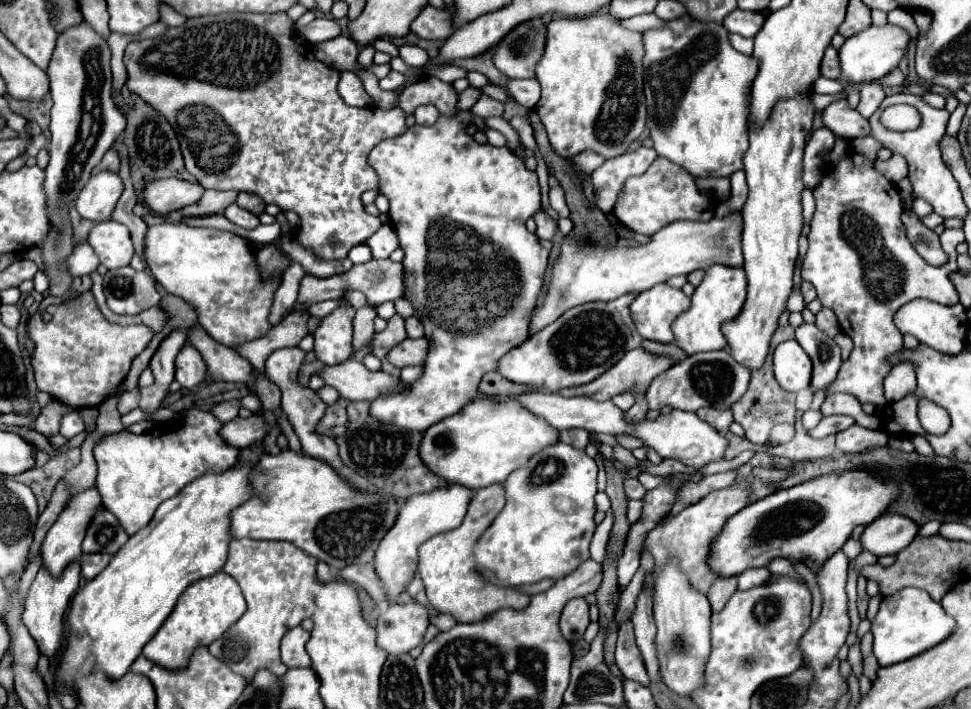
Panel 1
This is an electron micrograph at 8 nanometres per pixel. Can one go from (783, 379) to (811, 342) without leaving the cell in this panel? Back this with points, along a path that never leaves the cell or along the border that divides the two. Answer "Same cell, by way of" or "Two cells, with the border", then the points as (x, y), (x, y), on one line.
Two cells, with the border (795, 339), (806, 351), (810, 360), (812, 360), (811, 389)

